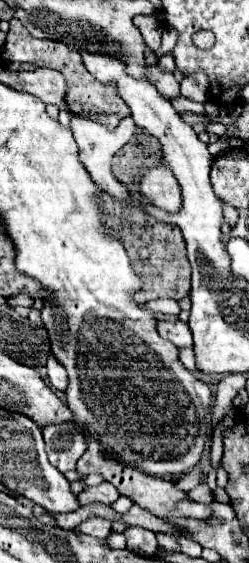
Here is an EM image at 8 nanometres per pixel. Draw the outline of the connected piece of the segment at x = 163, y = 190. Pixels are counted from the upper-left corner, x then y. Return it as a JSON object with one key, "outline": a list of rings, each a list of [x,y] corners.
{"outline":[[[159,164],[141,178],[141,194],[145,200],[165,212],[181,210],[181,188],[169,168]]]}

